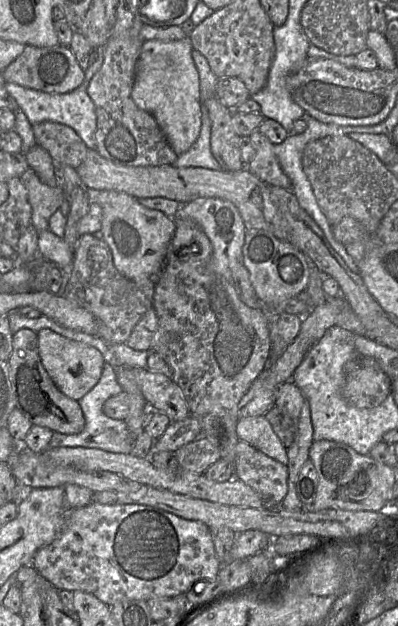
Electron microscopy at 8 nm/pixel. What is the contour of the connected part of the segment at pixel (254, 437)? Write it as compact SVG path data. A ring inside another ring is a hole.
M265 415L240 418L237 422L236 433L239 440L287 465L287 448L276 435Z

